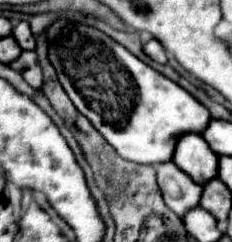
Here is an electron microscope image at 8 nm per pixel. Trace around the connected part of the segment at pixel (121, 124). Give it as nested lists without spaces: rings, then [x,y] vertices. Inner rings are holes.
[[[65,18],[55,20],[47,26],[47,44],[49,44],[49,60],[53,68],[57,70],[57,78],[75,104],[75,108],[89,118],[89,122],[101,132],[101,136],[117,150],[117,154],[125,160],[137,162],[137,164],[161,164],[169,162],[177,144],[177,138],[185,132],[203,132],[205,126],[211,120],[209,110],[197,102],[187,90],[183,90],[173,80],[165,78],[145,62],[141,62],[137,56],[127,52],[119,42],[111,40],[101,30],[87,26],[87,24],[75,24]]]

